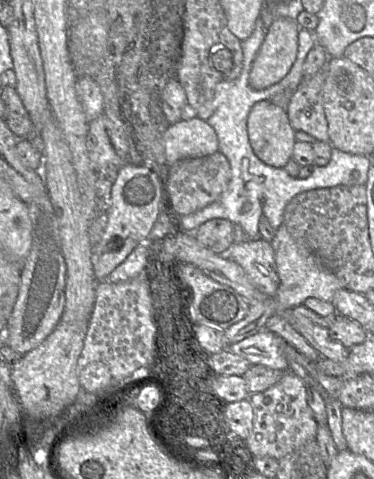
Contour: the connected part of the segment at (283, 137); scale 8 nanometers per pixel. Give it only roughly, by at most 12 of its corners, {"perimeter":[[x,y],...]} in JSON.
{"perimeter":[[256,102],[247,118],[254,154],[283,168],[295,130],[285,109]]}

